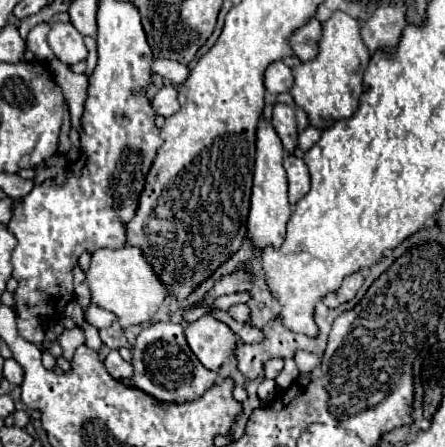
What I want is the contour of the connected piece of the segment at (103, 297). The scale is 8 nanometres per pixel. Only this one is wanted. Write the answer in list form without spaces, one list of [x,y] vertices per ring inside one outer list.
[[[100,248],[92,254],[92,264],[86,272],[92,304],[116,316],[122,328],[146,324],[166,298],[166,286],[156,278],[154,270],[142,256],[140,248]]]

